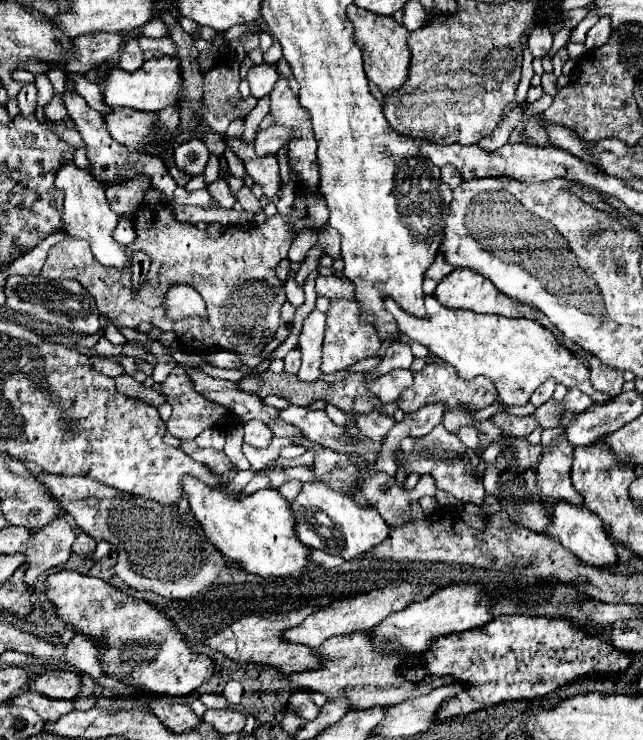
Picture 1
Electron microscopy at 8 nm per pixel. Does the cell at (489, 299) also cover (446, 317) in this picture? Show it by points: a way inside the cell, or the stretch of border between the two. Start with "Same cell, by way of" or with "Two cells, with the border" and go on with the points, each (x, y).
Two cells, with the border (433, 295), (442, 306), (447, 306), (448, 308), (471, 310), (480, 314), (497, 314), (507, 316), (508, 318), (525, 318), (539, 323)

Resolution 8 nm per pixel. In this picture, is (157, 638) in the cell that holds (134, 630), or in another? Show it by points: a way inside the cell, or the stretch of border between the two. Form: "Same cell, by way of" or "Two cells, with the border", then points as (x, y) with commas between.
Same cell, by way of (145, 631)

